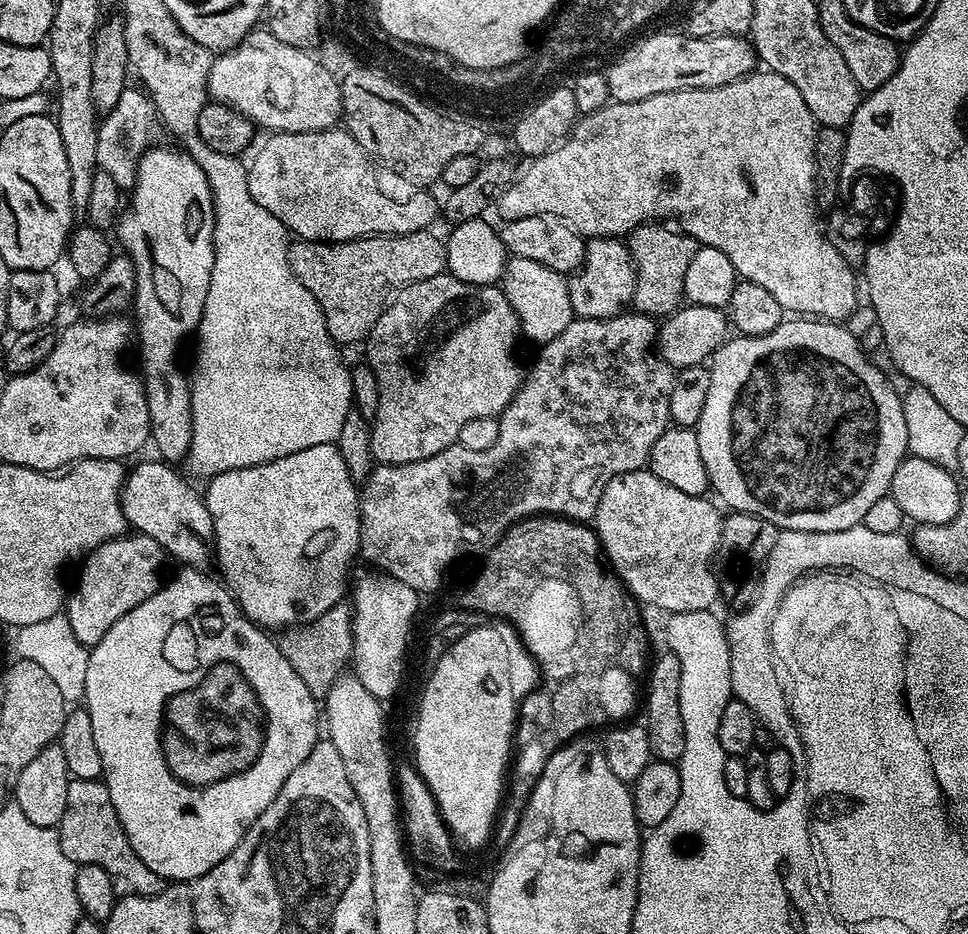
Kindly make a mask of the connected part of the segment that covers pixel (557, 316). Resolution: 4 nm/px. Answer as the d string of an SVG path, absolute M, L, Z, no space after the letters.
M509 256L508 263L504 265L502 291L520 320L521 333L529 336L536 346L543 346L558 338L558 334L562 334L562 330L566 330L574 318L565 273L550 270L550 266L542 266L542 262Z

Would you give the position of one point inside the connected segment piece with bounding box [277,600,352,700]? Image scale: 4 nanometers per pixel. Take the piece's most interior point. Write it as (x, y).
(317, 652)

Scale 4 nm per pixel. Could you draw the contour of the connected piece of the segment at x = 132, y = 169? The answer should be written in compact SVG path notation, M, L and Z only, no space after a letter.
M124 88L116 106L112 111L105 113L97 127L96 165L112 177L120 190L130 190L135 184L136 161L151 147L154 122L156 123L155 105L141 89L134 88Z

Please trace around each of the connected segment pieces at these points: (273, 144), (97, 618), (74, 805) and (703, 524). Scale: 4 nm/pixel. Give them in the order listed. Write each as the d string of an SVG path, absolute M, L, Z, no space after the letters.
M339 127L329 128L327 132L278 132L269 135L269 140L261 146L256 152L256 157L253 158L252 164L247 165L248 170L248 185L250 186L250 194L254 194L254 202L258 202L262 206L266 206L266 210L270 210L270 214L274 214L274 218L278 218L284 223L285 228L293 237L302 240L322 240L325 242L339 242L341 240L358 240L361 236L378 236L387 234L390 236L405 236L411 232L422 232L431 229L432 223L436 220L436 212L438 216L438 200L432 196L427 196L427 191L420 190L417 196L409 198L408 202L398 202L391 200L381 190L376 182L375 176L370 173L369 157L366 155L363 148L357 140L348 133L347 130L341 130Z
M139 534L118 536L115 540L99 544L92 552L88 553L82 564L84 569L81 570L80 577L76 580L76 589L73 592L71 589L66 600L66 615L74 638L85 646L97 644L106 634L106 630L110 630L110 626L114 626L114 622L118 622L118 618L122 618L130 610L134 610L134 606L146 602L146 598L153 596L156 589L162 584L160 556L162 557L160 544L154 542L154 538Z
M69 779L66 792L66 814L62 814L62 822L58 825L60 845L73 864L93 864L102 866L106 874L110 874L112 885L121 897L157 896L164 891L166 881L163 876L154 874L134 854L134 846L126 838L126 830L122 830L122 822L114 810L114 802L110 802L110 790L103 779L78 780Z
M641 470L639 472L623 472L621 476L613 476L604 486L604 492L600 496L600 501L596 507L594 525L596 524L595 535L598 537L602 552L610 561L611 567L617 576L620 577L625 588L641 605L649 604L652 608L661 608L664 614L673 612L697 612L698 610L709 610L713 607L712 603L718 600L718 577L712 573L712 555L717 554L720 545L722 513L715 508L704 496L691 496L682 494L682 490L674 490L662 478L658 478L651 470Z

